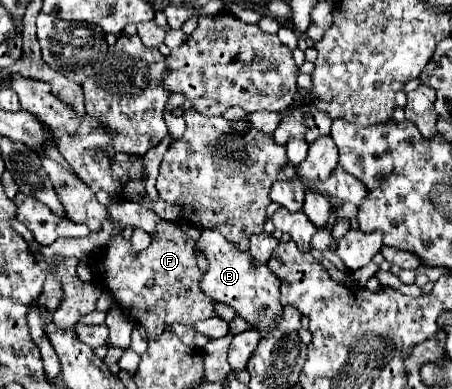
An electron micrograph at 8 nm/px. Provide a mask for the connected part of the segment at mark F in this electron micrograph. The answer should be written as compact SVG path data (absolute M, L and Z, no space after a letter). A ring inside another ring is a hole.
M163 222L157 226L157 232L153 234L151 246L147 250L143 250L139 256L131 256L127 242L121 236L111 238L107 244L107 254L103 256L97 278L101 278L103 284L113 290L115 300L123 308L127 308L129 314L137 322L141 322L145 326L145 330L149 332L149 338L159 336L165 330L165 326L169 326L169 324L175 324L175 322L193 324L197 320L213 316L213 300L209 296L205 296L201 292L201 286L199 286L201 284L201 270L197 268L197 262L195 262L193 240L181 228L173 226L171 222Z

